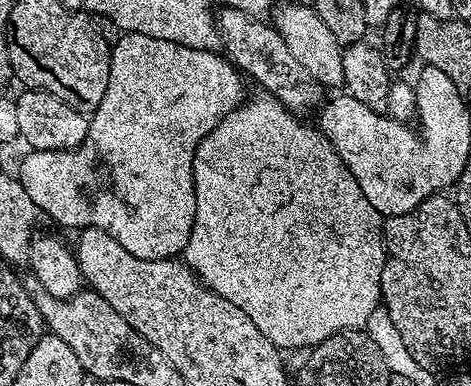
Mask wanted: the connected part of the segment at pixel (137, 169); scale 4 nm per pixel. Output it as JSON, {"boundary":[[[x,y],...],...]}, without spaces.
{"boundary":[[[138,33],[120,34],[121,38],[111,45],[109,55],[109,78],[107,79],[107,92],[103,94],[103,103],[93,110],[89,117],[89,130],[83,139],[83,143],[74,149],[60,149],[59,151],[43,151],[34,149],[26,152],[26,157],[21,161],[21,173],[19,180],[21,186],[31,195],[31,199],[37,205],[42,214],[45,213],[53,221],[66,225],[69,229],[80,231],[83,229],[98,229],[107,231],[111,239],[131,251],[139,259],[148,261],[168,261],[182,256],[187,247],[187,239],[191,239],[191,227],[195,223],[195,195],[193,194],[193,164],[195,163],[195,151],[202,139],[213,130],[223,118],[242,104],[246,96],[245,85],[241,82],[242,70],[225,55],[212,49],[196,49],[195,47],[183,47],[179,43],[171,43],[167,39],[151,39],[151,35],[139,35]]]}

